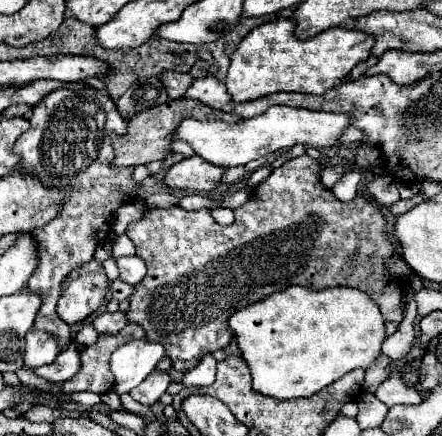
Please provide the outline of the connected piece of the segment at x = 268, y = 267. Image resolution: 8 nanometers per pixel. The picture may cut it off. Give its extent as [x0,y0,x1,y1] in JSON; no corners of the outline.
[126,155,408,371]

